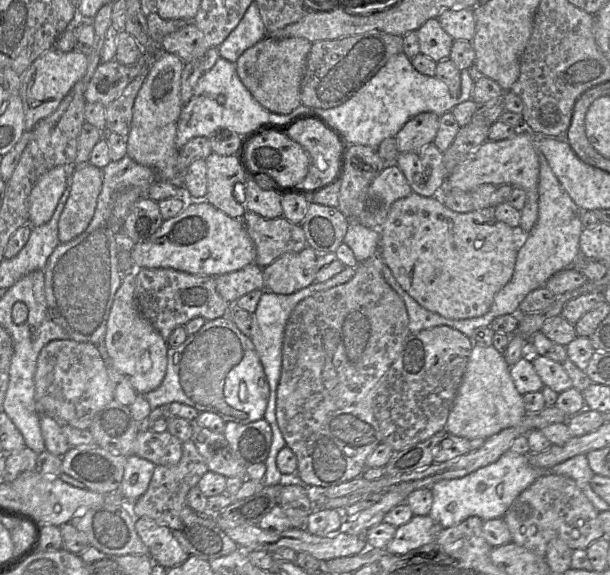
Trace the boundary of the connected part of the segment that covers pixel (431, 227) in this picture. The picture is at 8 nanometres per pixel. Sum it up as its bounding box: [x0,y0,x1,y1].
[378,192,521,320]

